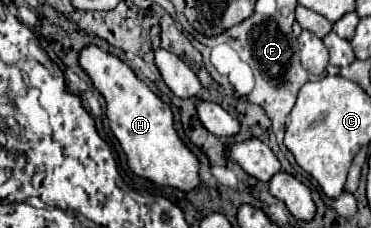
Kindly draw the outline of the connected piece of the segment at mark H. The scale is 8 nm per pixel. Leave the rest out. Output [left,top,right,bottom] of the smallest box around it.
[79,46,201,190]

